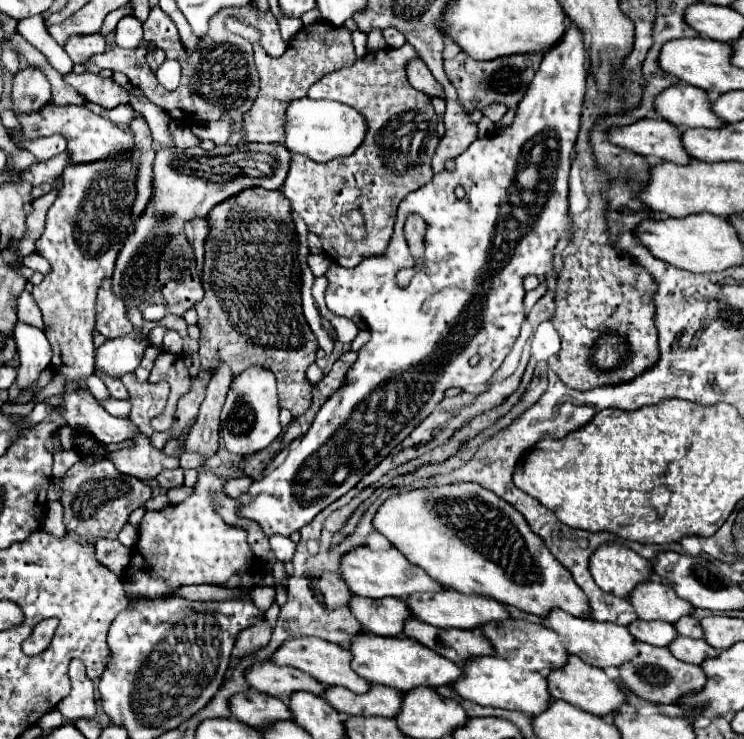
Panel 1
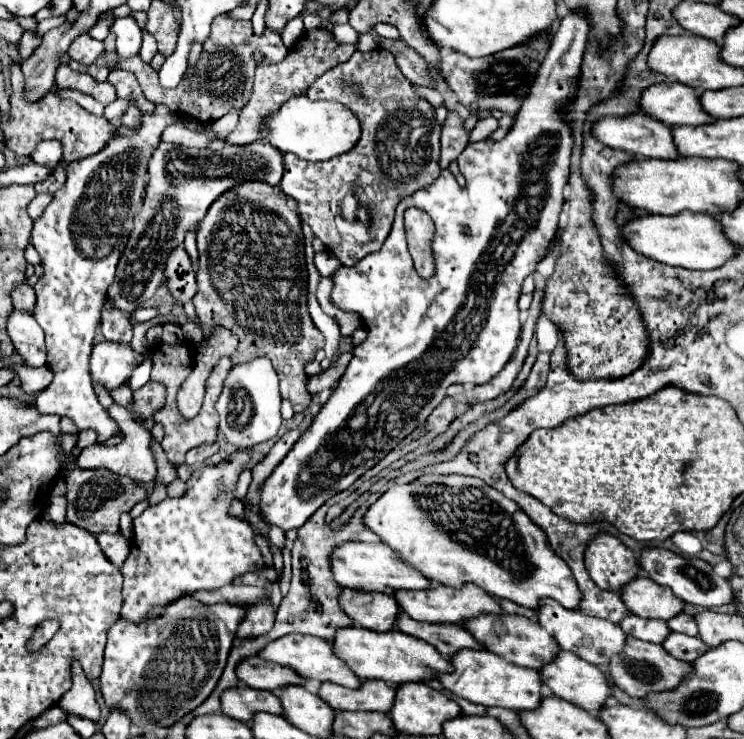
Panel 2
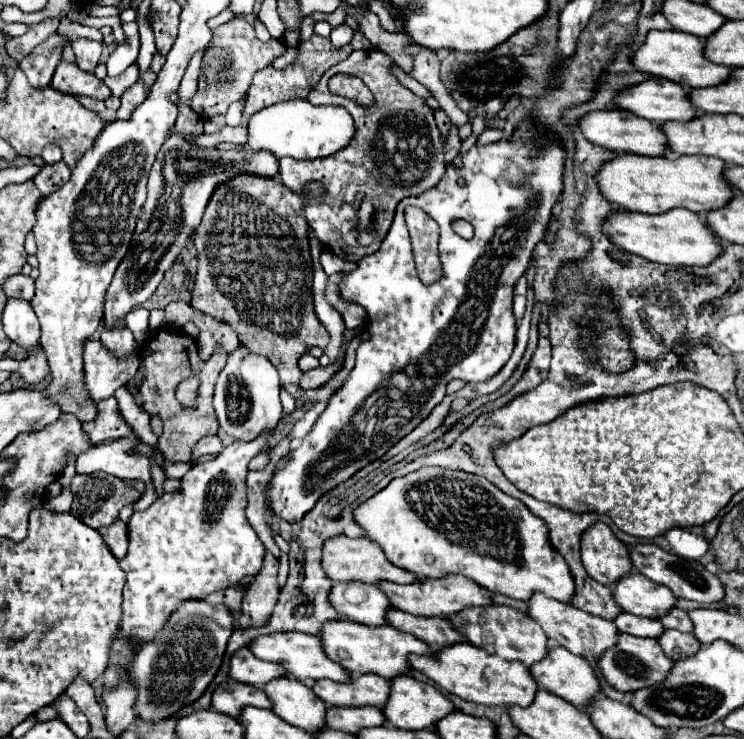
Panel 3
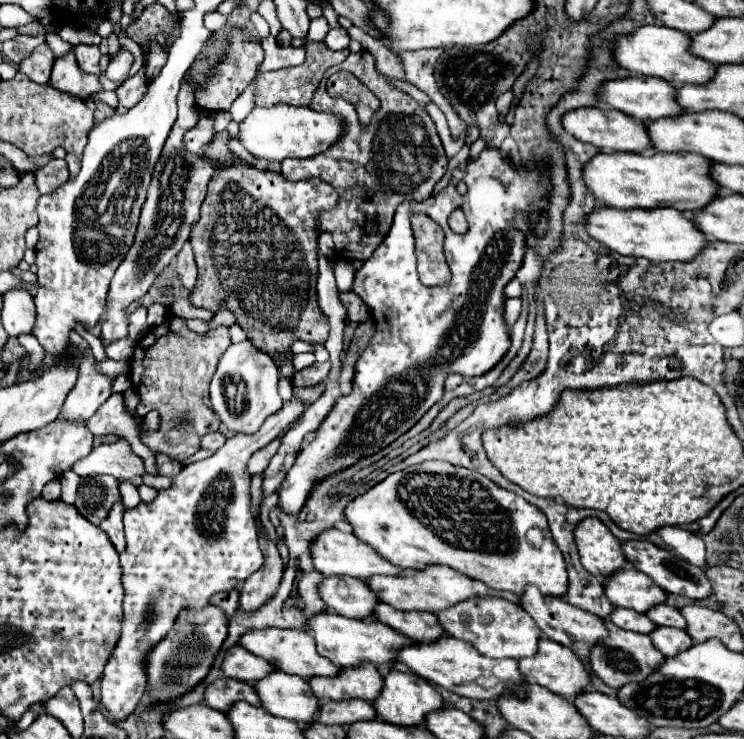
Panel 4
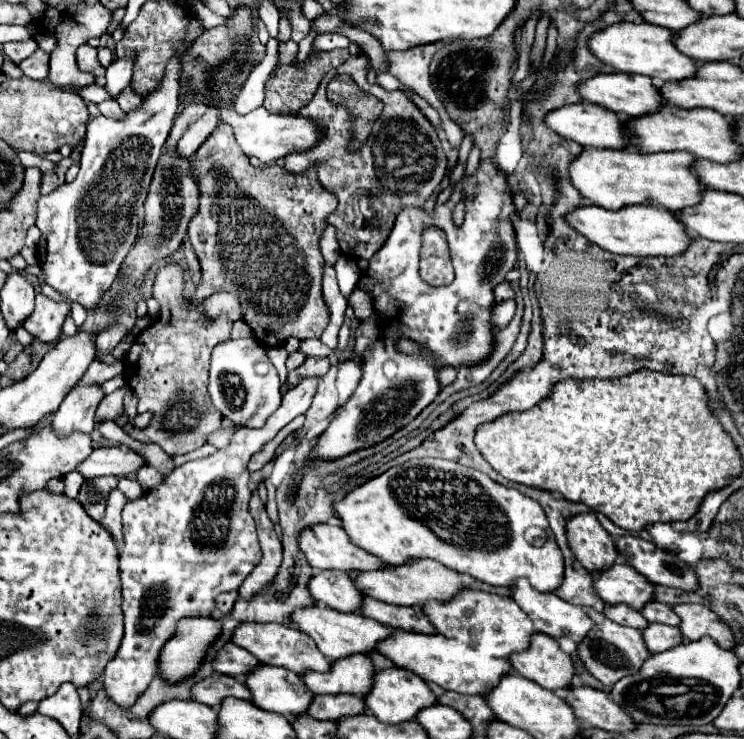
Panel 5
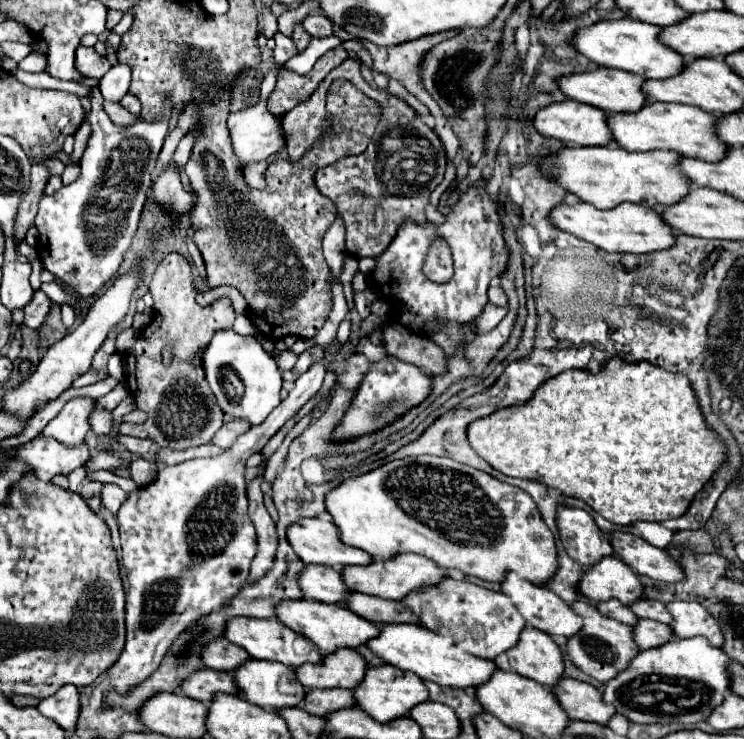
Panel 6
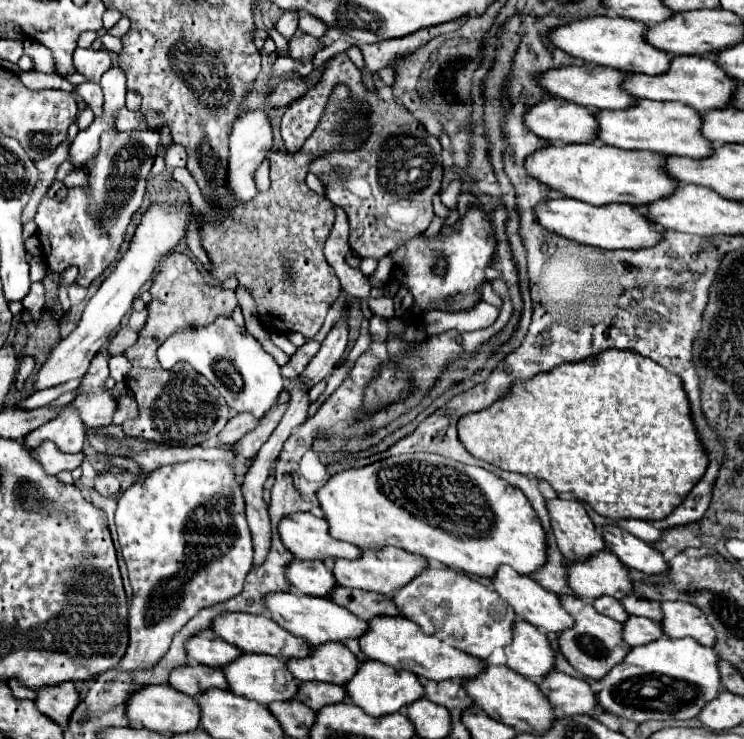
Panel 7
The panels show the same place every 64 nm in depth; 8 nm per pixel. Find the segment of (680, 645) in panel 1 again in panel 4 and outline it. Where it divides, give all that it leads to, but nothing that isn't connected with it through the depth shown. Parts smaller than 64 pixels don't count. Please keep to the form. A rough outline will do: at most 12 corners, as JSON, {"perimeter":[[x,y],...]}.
{"perimeter":[[658,626],[650,636],[654,648],[674,656],[692,646],[680,628]]}

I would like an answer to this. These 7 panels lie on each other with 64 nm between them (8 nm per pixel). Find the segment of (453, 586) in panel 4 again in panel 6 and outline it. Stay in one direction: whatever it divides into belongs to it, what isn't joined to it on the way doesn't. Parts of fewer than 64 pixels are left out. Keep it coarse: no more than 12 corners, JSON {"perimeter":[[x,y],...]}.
{"perimeter":[[420,554],[342,566],[350,590],[402,600],[446,576]]}

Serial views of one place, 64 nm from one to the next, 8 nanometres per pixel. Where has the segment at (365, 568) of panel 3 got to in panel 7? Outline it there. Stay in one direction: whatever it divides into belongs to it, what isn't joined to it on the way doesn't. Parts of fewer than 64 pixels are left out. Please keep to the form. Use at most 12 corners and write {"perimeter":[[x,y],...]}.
{"perimeter":[[312,512],[284,516],[280,540],[300,560],[356,558]]}

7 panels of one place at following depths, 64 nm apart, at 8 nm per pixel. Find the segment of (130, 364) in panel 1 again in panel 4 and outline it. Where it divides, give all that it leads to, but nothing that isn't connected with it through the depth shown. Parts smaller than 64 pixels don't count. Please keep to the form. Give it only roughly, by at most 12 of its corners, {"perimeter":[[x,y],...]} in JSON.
{"perimeter":[[70,336],[84,348],[78,382],[70,390],[58,420],[86,426],[104,404],[112,380],[94,368],[88,342]]}

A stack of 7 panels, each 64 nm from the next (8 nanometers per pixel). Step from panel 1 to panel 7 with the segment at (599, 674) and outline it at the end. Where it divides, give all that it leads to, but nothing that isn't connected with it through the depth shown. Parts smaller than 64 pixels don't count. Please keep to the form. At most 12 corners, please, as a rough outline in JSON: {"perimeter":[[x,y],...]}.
{"perimeter":[[512,624],[506,666],[538,680],[554,670],[546,634]]}

